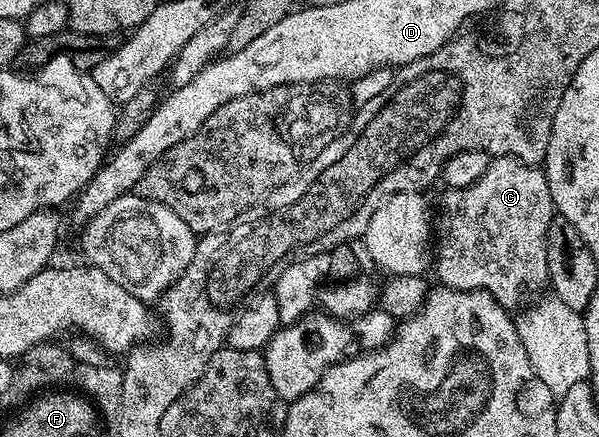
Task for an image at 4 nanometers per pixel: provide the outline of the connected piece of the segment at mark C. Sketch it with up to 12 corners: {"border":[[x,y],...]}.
{"border":[[539,165],[445,189],[434,271],[509,312],[549,285]]}

